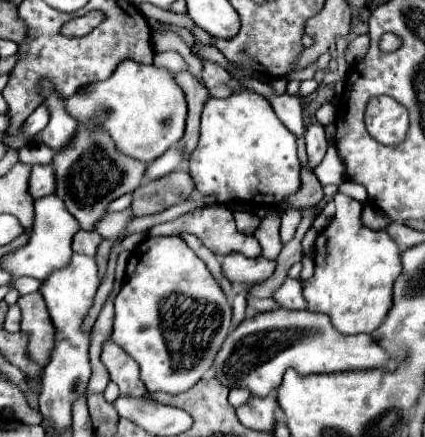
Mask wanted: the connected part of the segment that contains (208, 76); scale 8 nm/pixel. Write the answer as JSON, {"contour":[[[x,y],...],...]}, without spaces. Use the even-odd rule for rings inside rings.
{"contour":[[[204,61],[202,79],[212,97],[230,97],[232,93],[240,89],[240,85],[232,79],[228,71],[224,71],[220,65],[210,63],[210,61]]]}

